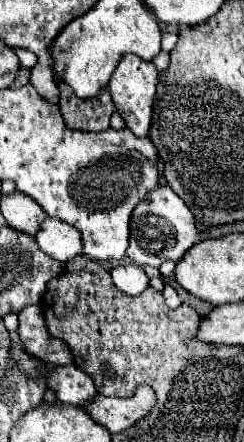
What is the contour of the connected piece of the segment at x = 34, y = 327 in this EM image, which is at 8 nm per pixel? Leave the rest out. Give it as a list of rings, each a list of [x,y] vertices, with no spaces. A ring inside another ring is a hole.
[[[31,305],[21,309],[19,313],[21,323],[19,323],[19,337],[23,347],[35,355],[41,361],[53,363],[53,365],[67,365],[73,363],[71,351],[61,339],[53,339],[47,331],[45,319],[41,315],[39,305]]]

